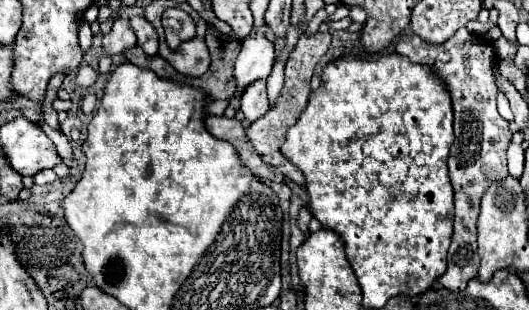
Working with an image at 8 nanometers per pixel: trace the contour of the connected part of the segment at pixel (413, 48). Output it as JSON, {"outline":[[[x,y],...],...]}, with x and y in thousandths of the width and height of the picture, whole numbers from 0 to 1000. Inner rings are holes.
{"outline":[[[871,87],[853,126],[834,145],[803,139],[784,106],[766,106],[747,145],[747,171],[773,184],[784,203],[811,216],[853,300],[860,365],[860,455],[849,494],[849,571],[860,616],[860,745],[849,797],[849,861],[826,900],[849,939],[879,932],[879,913],[902,894],[902,694],[905,648],[917,610],[958,571],[955,481],[966,461],[966,423],[958,390],[940,365],[940,277],[932,248],[932,197],[938,171],[928,139],[913,139],[902,113]]]}

